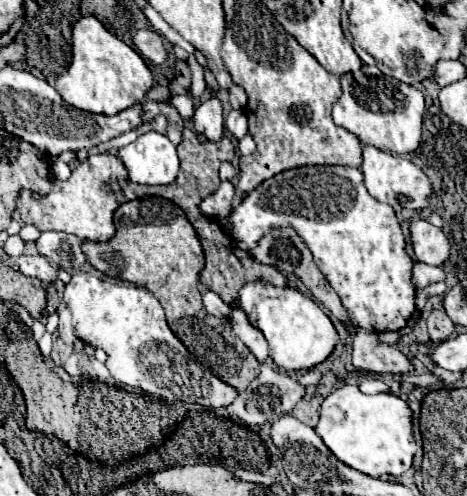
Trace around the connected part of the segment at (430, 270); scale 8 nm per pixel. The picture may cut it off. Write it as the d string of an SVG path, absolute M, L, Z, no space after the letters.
M414 263L412 281L416 283L418 289L424 289L424 287L428 287L430 283L444 281L444 279L446 279L446 273L444 273L442 267L432 267L432 265L424 265L424 263Z

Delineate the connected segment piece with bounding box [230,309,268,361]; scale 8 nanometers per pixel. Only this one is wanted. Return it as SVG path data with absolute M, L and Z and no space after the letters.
M232 309L232 313L230 313L230 323L232 323L234 333L240 337L240 341L242 341L244 345L248 345L248 349L256 355L256 359L258 359L258 361L264 361L264 359L268 357L268 343L266 343L262 331L256 329L256 327L248 321L246 313L244 313L242 309Z

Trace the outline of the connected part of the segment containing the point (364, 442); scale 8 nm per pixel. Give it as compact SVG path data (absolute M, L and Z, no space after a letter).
M342 385L322 401L316 433L342 463L370 477L400 477L412 467L416 453L408 403L392 393L364 395L356 385Z

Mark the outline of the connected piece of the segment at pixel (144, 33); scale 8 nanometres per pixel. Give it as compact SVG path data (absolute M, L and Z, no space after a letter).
M140 29L134 35L132 41L134 41L138 53L143 58L148 59L154 65L161 65L163 63L167 52L163 38L156 31L152 31L152 29Z

